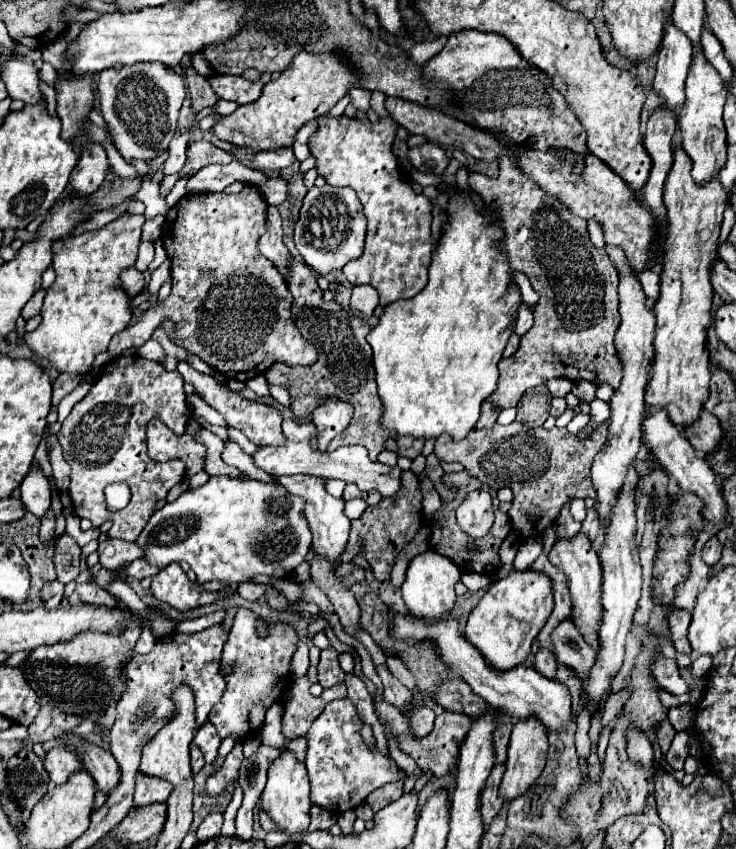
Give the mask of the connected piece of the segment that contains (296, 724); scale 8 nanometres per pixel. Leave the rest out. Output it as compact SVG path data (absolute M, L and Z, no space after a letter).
M306 678L296 680L296 690L290 692L290 698L284 704L284 718L282 718L282 730L286 740L306 736L308 728L312 726L314 718L324 710L324 706L336 698L346 698L346 684L334 684L332 688L326 688L322 696L310 694L310 684Z

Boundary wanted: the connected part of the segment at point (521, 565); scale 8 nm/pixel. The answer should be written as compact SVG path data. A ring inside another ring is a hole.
M532 536L532 538L524 540L518 548L516 558L514 558L514 568L516 570L528 570L540 554L542 554L542 538L540 536Z

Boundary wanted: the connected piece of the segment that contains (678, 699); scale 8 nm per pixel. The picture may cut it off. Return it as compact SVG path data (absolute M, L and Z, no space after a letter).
M658 688L657 691L661 703L668 709L669 709L669 705L683 705L688 703L689 701L689 694L674 696L661 688Z

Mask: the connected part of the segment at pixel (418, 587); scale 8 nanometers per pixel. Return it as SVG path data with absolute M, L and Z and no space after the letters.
M428 550L424 554L418 554L406 572L406 580L402 584L402 598L410 610L412 616L416 618L424 618L428 622L436 622L446 618L456 604L456 592L454 592L454 584L460 580L460 568L444 558L442 554Z

